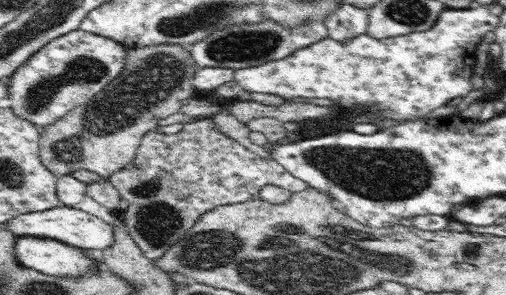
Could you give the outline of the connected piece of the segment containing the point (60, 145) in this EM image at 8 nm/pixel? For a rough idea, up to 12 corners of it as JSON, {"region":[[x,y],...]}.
{"region":[[186,45],[131,48],[125,70],[42,128],[57,177],[110,177],[193,98]]}

